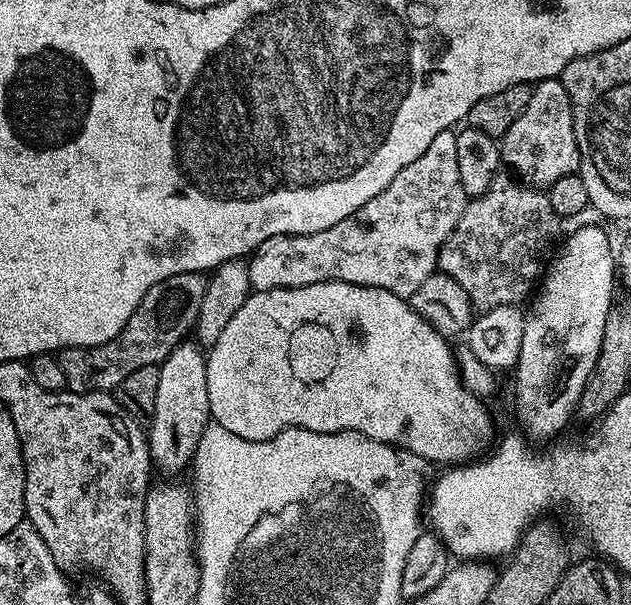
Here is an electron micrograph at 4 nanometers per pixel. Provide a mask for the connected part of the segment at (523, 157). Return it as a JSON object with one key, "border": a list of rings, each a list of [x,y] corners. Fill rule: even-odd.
{"border":[[[558,78],[538,80],[532,84],[530,102],[522,115],[515,120],[514,126],[499,137],[500,158],[508,164],[513,173],[523,183],[546,190],[558,178],[571,176],[579,169],[580,151],[574,138],[574,118],[570,98]]]}

